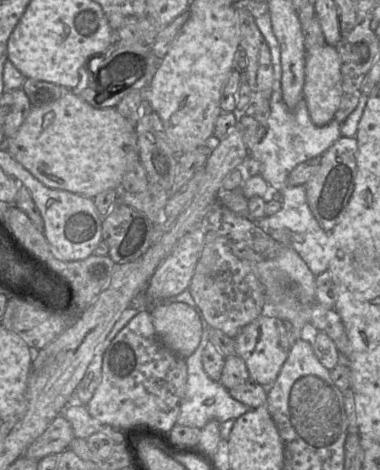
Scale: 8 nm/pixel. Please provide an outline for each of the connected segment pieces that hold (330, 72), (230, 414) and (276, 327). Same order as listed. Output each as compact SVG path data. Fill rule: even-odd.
M324 44L306 51L303 99L316 126L330 123L342 92L340 57L335 47Z
M187 289L177 296L171 297L167 300L162 300L160 302L182 302L189 305L198 314L203 330L201 341L197 349L191 356L185 359L187 365L186 390L181 403L176 425L202 429L208 422L212 420L217 420L219 423L224 423L227 420L236 420L241 415L250 411L251 408L249 406L235 400L229 394L229 391L219 381L213 381L205 373L202 365L202 353L207 343L209 342L211 327L204 319L201 309L195 303L189 290Z
M260 315L244 326L234 339L236 354L245 362L250 380L265 388L271 386L277 379L292 347L290 322Z

